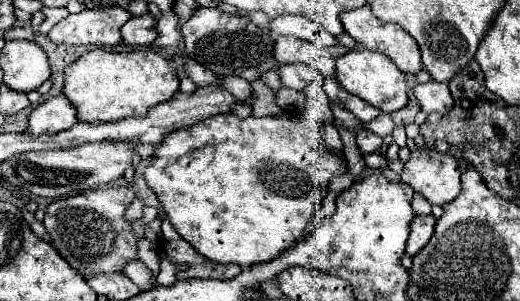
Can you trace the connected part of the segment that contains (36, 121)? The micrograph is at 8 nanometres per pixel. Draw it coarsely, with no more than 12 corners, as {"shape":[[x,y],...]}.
{"shape":[[64,95],[46,99],[28,115],[30,135],[56,135],[76,123]]}

